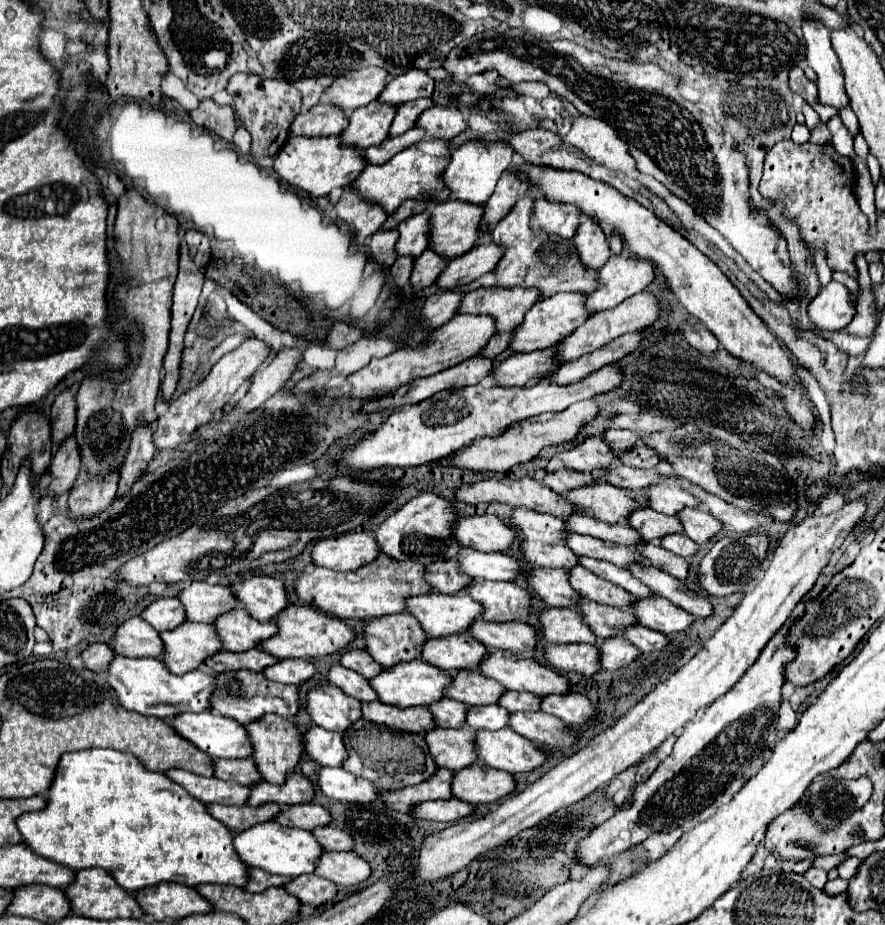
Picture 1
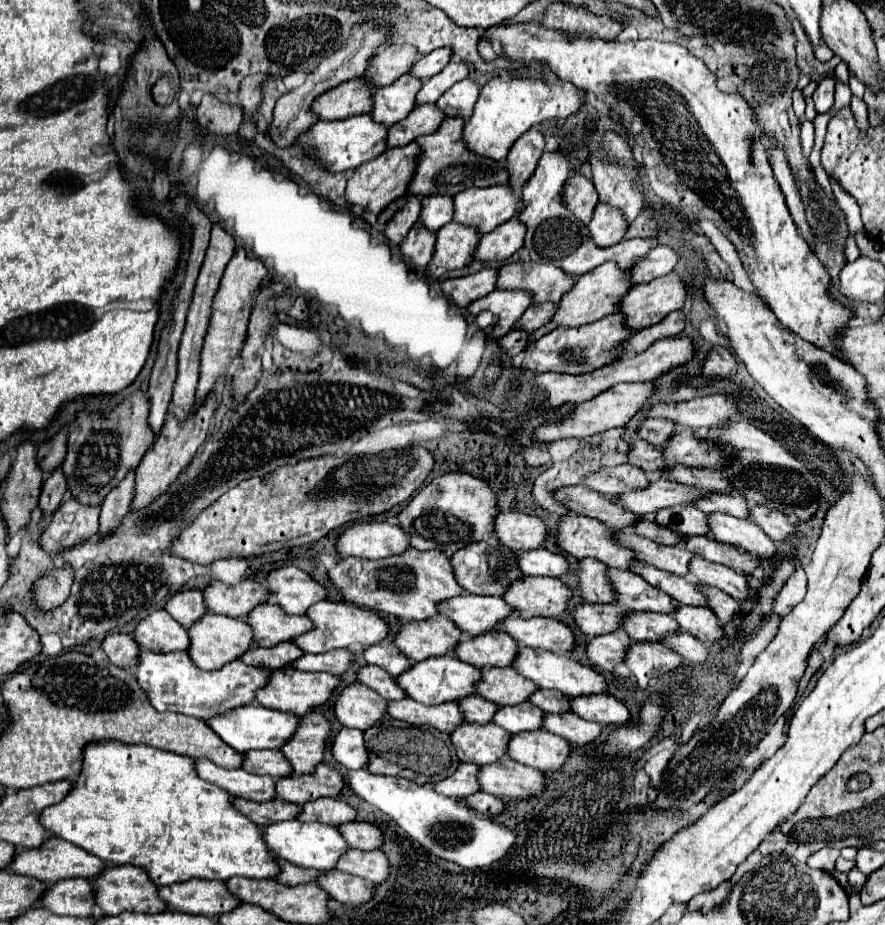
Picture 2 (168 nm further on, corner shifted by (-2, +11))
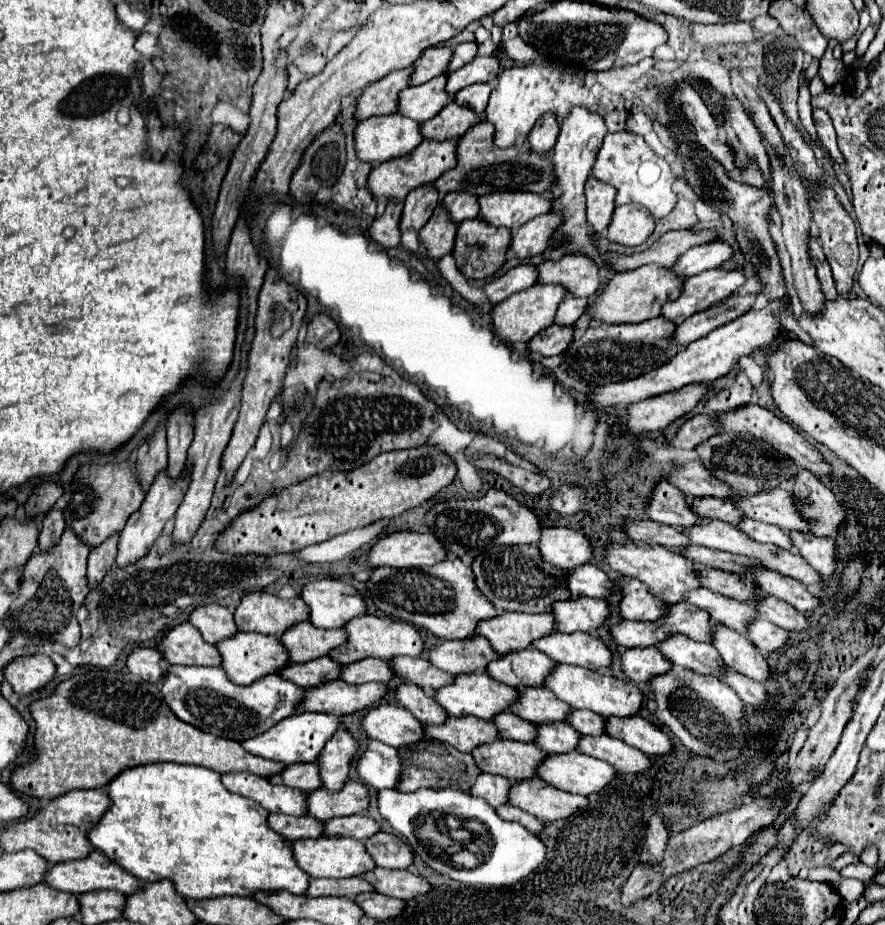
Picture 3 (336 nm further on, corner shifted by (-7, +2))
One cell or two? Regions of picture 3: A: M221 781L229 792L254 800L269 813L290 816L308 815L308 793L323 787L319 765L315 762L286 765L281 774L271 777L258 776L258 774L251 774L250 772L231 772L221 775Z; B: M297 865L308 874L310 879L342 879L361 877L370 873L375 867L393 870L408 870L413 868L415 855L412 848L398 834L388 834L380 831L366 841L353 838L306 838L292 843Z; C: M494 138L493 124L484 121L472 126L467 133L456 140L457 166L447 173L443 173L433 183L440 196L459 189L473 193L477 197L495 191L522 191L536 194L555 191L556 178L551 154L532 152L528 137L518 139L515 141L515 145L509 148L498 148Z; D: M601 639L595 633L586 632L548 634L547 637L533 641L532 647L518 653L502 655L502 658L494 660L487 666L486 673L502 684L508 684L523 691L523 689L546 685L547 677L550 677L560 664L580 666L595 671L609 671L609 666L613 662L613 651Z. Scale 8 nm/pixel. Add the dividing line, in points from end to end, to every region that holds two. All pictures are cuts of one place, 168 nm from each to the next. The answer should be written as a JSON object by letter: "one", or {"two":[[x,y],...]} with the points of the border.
{"A":{"two":[[267,778],[273,783],[288,785],[307,793]]},"B":{"two":[[364,841],[364,846],[374,859],[376,866]]},"C":"one","D":{"two":[[532,647],[540,649],[558,664]]}}

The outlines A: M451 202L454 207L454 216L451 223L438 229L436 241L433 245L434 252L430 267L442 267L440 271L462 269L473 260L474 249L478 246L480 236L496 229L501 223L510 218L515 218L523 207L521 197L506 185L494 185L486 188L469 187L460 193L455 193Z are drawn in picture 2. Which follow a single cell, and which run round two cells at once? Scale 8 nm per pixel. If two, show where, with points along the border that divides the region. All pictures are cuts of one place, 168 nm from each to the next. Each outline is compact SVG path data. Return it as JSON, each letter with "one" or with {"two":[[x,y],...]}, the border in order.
{"A":{"two":[[451,222],[469,226],[479,236]]}}

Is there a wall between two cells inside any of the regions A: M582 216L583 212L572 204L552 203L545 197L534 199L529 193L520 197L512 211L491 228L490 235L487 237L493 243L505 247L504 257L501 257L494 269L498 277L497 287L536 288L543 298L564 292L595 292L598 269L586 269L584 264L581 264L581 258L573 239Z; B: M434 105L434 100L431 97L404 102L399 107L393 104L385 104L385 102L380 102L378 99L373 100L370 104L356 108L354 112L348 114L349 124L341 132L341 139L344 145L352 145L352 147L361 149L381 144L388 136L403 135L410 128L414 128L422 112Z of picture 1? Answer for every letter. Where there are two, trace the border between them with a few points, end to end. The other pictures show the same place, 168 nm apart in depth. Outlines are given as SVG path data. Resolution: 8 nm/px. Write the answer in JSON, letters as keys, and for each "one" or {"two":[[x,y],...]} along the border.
{"A":{"two":[[535,199],[530,219],[531,226],[549,234],[572,239]]},"B":{"two":[[397,107],[394,118],[388,128],[389,135]]}}

